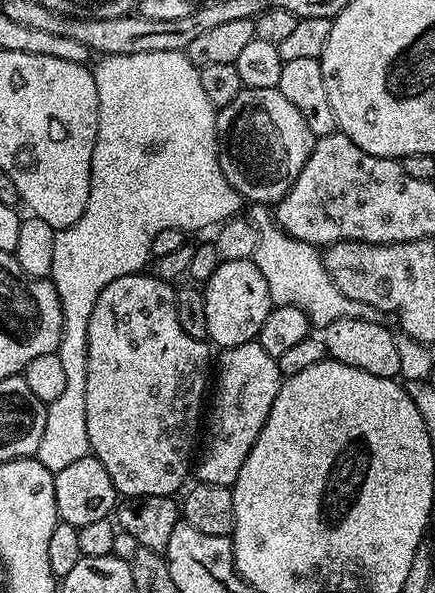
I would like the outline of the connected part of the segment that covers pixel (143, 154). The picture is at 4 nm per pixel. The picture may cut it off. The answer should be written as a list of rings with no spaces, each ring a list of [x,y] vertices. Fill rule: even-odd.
[[[160,50],[153,54],[116,54],[115,56],[102,56],[98,65],[93,65],[92,71],[96,82],[96,94],[98,95],[98,133],[96,134],[96,146],[92,150],[92,170],[90,171],[90,193],[88,194],[88,206],[84,206],[84,214],[72,226],[57,229],[54,233],[54,245],[52,246],[52,270],[49,279],[54,285],[60,306],[64,314],[64,326],[62,337],[58,347],[58,357],[65,371],[65,389],[60,393],[56,402],[46,405],[46,421],[44,422],[44,438],[40,438],[40,446],[36,453],[36,459],[49,470],[59,472],[68,467],[71,462],[91,455],[88,442],[88,418],[84,414],[84,398],[88,394],[88,318],[92,318],[92,310],[96,306],[96,298],[108,286],[108,282],[116,282],[116,278],[132,276],[143,271],[142,268],[151,263],[150,247],[152,238],[160,234],[160,230],[178,228],[184,234],[190,234],[197,228],[210,228],[221,225],[223,222],[237,217],[244,205],[244,197],[239,194],[224,178],[224,170],[220,170],[220,158],[218,157],[218,131],[216,122],[218,112],[208,102],[204,95],[204,86],[200,82],[200,70],[186,57],[185,52],[173,52],[172,50]]]

